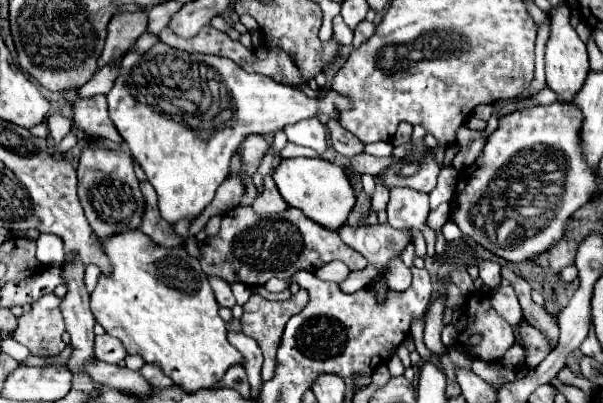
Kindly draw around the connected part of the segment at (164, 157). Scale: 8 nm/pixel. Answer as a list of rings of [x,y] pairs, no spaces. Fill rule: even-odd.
[[[157,42],[143,54],[127,52],[123,56],[115,84],[107,94],[107,102],[109,118],[153,184],[159,196],[159,212],[169,222],[177,222],[181,218],[193,220],[201,214],[201,210],[213,200],[217,188],[229,176],[229,160],[245,136],[275,134],[299,120],[319,114],[331,116],[335,110],[341,112],[349,108],[349,100],[345,100],[345,96],[337,96],[333,90],[325,92],[325,98],[309,98],[303,92],[283,86],[263,74],[245,72],[229,58],[187,54],[163,42]]]

